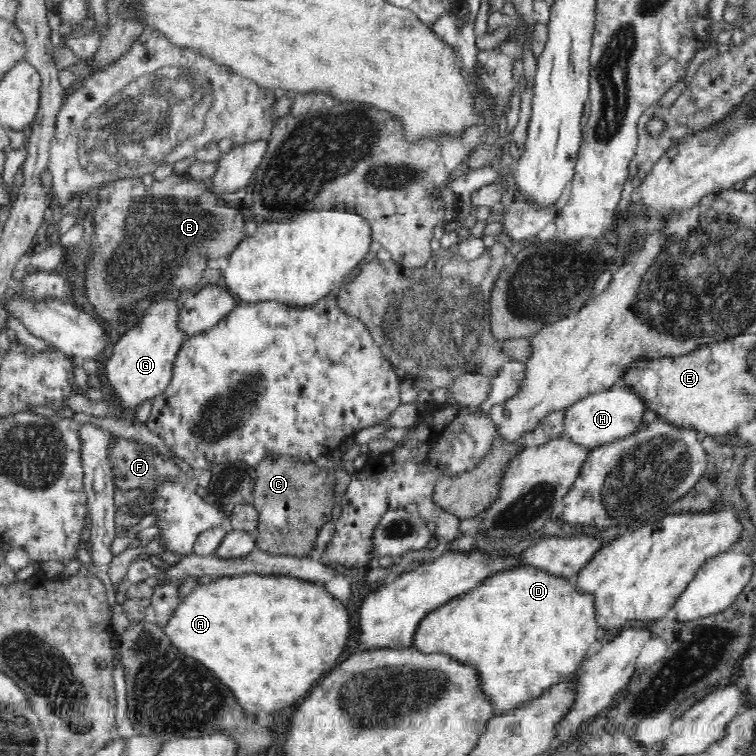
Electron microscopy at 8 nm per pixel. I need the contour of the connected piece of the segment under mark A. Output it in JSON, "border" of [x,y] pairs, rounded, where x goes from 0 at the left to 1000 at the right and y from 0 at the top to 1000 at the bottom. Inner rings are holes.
{"border":[[[320,758],[262,772],[235,799],[230,815],[216,827],[220,840],[237,861],[272,878],[272,884],[278,884],[310,914],[313,926],[327,943],[335,946],[336,954],[349,962],[360,958],[357,943],[384,937],[392,929],[399,930],[413,907],[450,878],[468,833],[463,807],[434,783],[429,771],[398,766],[386,758]]]}

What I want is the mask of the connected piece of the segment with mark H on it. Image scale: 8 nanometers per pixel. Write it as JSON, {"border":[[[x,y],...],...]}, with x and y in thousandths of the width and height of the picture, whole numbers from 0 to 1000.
{"border":[[[817,505],[800,517],[783,520],[749,541],[749,566],[758,585],[788,593],[839,574],[852,558],[857,533],[828,507]]]}

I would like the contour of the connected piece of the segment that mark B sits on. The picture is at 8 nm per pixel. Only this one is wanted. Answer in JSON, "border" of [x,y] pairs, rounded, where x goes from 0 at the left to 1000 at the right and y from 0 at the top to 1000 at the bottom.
{"border":[[[245,233],[214,235],[200,246],[192,246],[183,237],[163,237],[135,247],[123,263],[130,272],[118,280],[118,294],[124,292],[127,299],[118,306],[122,323],[116,328],[119,341],[114,344],[111,360],[114,393],[139,429],[151,434],[159,431],[164,421],[163,402],[167,399],[180,399],[188,392],[212,386],[220,392],[257,389],[274,345],[290,339],[302,341],[325,312],[324,292],[316,278],[312,280],[304,272],[294,272],[294,267],[275,254],[274,242],[253,239]]]}

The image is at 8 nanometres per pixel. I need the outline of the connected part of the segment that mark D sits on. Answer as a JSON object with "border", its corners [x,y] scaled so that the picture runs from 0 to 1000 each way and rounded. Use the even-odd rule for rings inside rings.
{"border":[[[696,747],[688,751],[669,754],[667,758],[656,759],[656,762],[643,765],[636,774],[632,774],[627,780],[616,783],[598,791],[593,799],[582,802],[574,807],[573,811],[566,812],[561,820],[553,828],[552,839],[549,843],[548,854],[552,860],[561,862],[562,865],[574,865],[574,862],[582,862],[608,873],[610,876],[620,877],[622,881],[627,881],[634,885],[640,902],[642,915],[648,927],[652,929],[655,935],[655,947],[669,944],[669,940],[680,939],[689,929],[709,923],[712,919],[717,919],[728,910],[738,903],[743,897],[743,893],[761,890],[767,878],[772,876],[778,858],[786,849],[788,849],[788,833],[791,833],[791,821],[788,817],[788,786],[780,784],[780,782],[770,782],[765,779],[762,770],[754,763],[746,763],[737,761],[726,754],[717,754],[710,749]]]}

